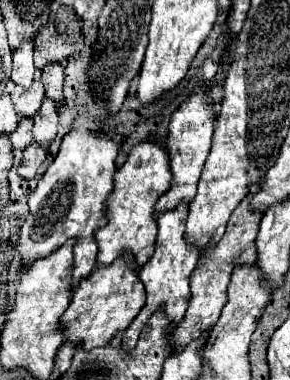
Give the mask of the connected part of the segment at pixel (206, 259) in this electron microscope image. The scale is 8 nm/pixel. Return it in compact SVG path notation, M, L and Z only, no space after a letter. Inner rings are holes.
M253 184L251 194L237 206L237 210L233 210L233 214L227 222L227 230L225 230L223 238L219 240L219 244L209 248L209 252L201 254L199 264L197 264L193 276L191 276L189 308L187 308L185 318L181 320L181 324L177 328L177 350L181 350L181 346L187 346L189 342L193 342L193 338L201 338L201 334L205 334L205 330L211 330L217 324L219 314L221 314L221 310L227 302L227 284L231 280L233 268L257 262L255 236L257 236L257 230L259 230L261 214L249 210L251 198L257 190L259 190L259 184Z

